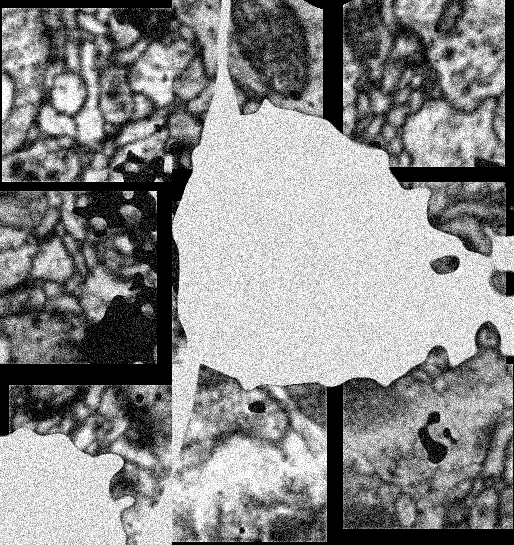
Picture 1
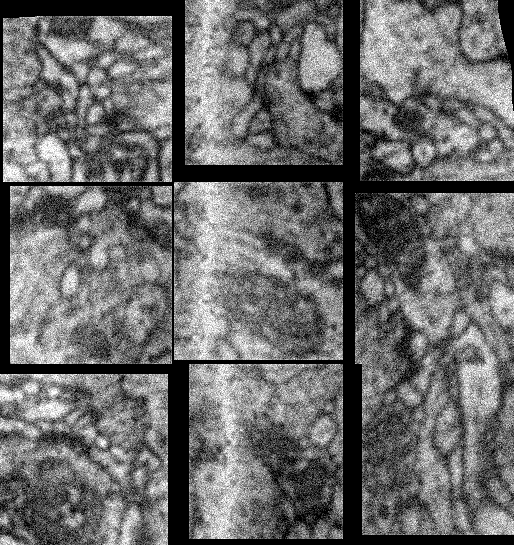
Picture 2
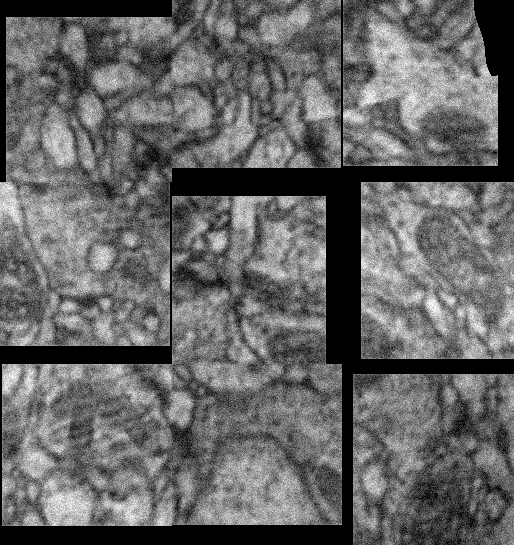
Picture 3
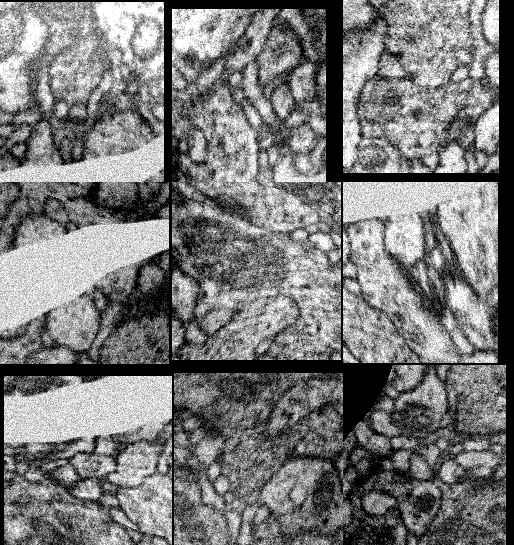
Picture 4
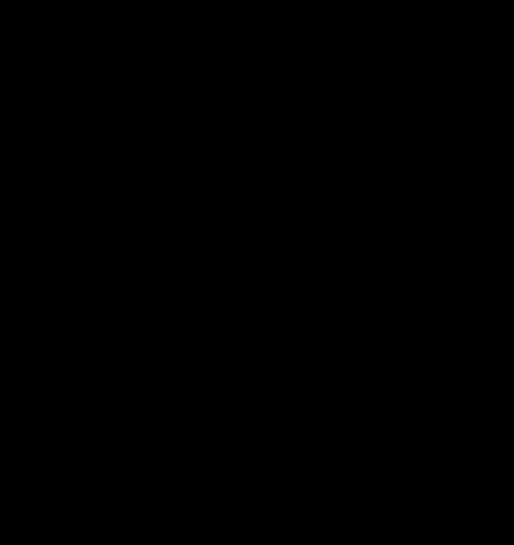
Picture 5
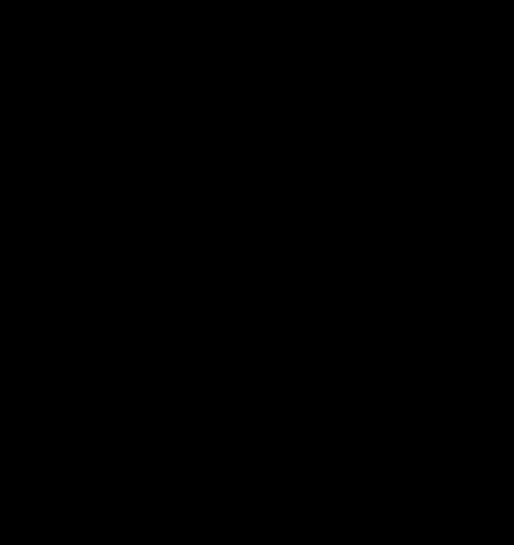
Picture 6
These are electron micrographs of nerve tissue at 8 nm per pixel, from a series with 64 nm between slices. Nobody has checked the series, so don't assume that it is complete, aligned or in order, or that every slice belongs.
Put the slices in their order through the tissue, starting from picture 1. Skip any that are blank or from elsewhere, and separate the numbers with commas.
1, 4, 2, 3

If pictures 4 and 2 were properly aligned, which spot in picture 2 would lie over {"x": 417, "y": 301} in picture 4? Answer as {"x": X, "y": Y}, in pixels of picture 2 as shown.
{"x": 327, "y": 117}

